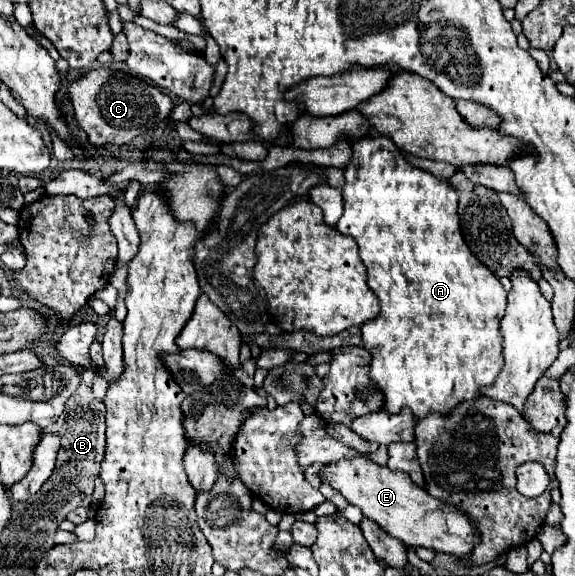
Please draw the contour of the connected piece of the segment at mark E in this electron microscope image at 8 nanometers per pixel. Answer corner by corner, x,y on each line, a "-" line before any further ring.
354,456
324,464
318,476
322,482
328,482
334,490
338,490
352,506
360,508
366,518
374,520
390,536
400,538
406,546
424,546
456,558
466,556
466,552
474,546
474,542
466,542
446,530
446,504
434,500
428,492
424,492
424,488
416,486
406,472
390,470
388,466
380,466
366,456

